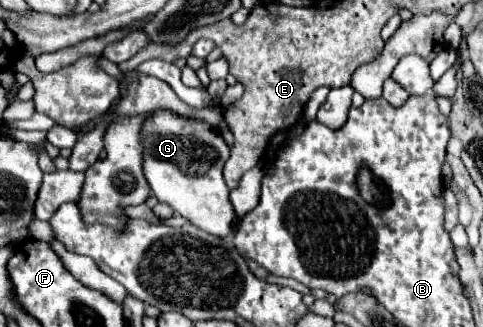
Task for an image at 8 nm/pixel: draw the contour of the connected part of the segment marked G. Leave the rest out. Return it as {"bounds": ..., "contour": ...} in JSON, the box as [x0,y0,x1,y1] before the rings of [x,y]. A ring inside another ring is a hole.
{"bounds":[142,110,236,236],"contour":[[[154,110],[142,124],[142,170],[160,202],[168,202],[176,214],[188,218],[194,226],[216,234],[230,236],[236,214],[228,200],[228,186],[222,178],[222,166],[230,154],[222,134],[210,124],[180,116],[172,110]],[[232,220],[232,226],[230,226]]]}

